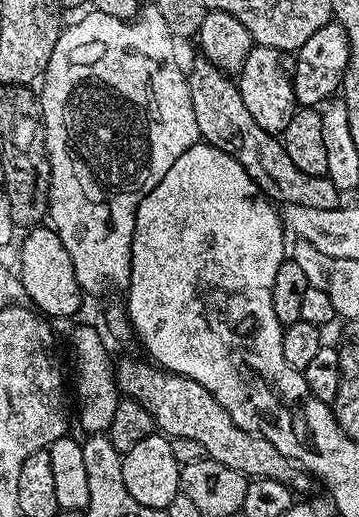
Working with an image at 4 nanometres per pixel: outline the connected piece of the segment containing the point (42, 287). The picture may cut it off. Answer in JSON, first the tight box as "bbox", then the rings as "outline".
{"bbox":[19,225,83,319],"outline":[[[40,225],[30,228],[23,241],[19,263],[21,265],[21,285],[32,300],[32,306],[44,316],[63,319],[73,316],[81,307],[83,290],[75,277],[74,264],[70,253],[62,245],[58,233],[50,226]]]}

